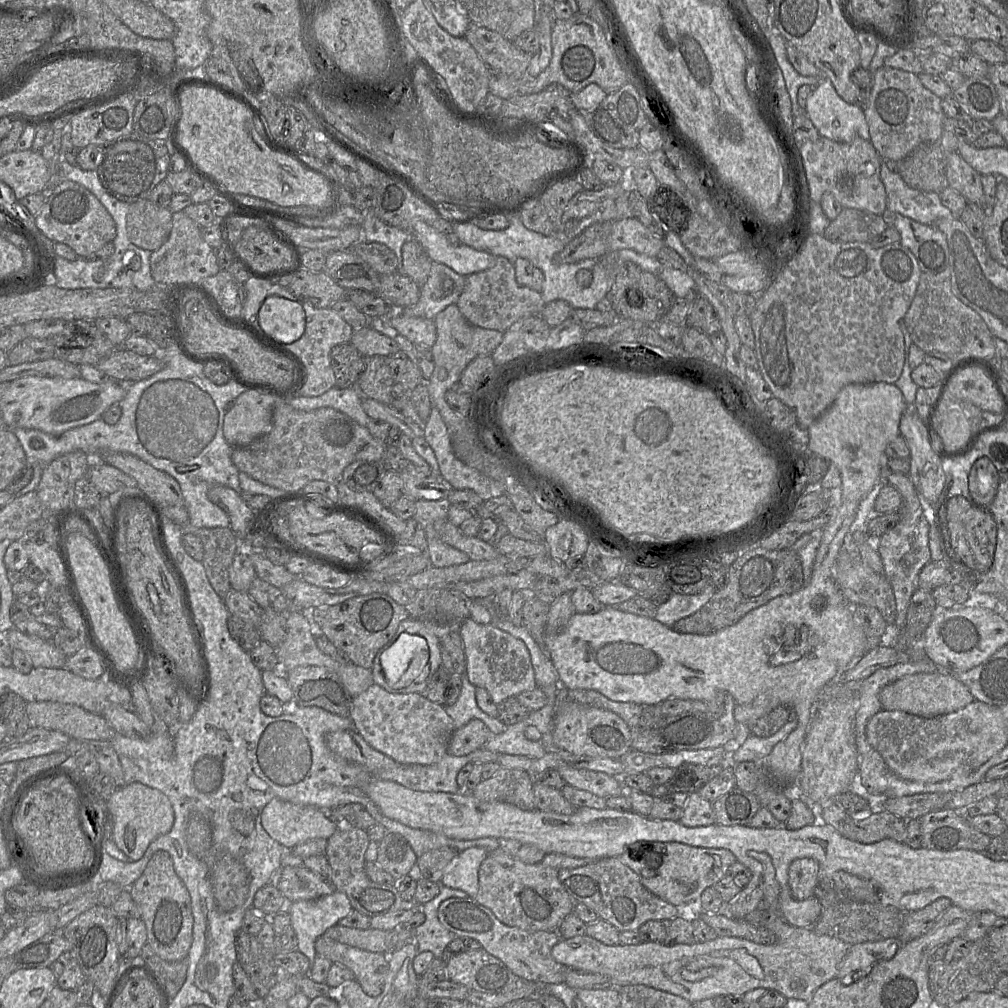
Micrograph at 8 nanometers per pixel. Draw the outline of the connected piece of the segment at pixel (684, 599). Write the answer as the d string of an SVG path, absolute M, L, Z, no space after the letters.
M713 587L694 595L672 593L670 598L658 606L655 620L672 627L678 620L690 616L702 608L716 593Z

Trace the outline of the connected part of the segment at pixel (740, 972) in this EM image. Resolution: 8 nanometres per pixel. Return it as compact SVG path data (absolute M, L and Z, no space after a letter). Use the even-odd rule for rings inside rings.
M749 851L749 856L755 858L763 865L764 894L760 912L765 912L765 920L760 925L765 927L775 936L772 944L759 944L738 937L720 937L708 942L693 944L676 944L673 946L659 942L642 942L637 945L615 945L609 946L587 936L576 936L570 939L561 939L552 948L552 957L563 966L584 973L597 973L609 979L611 987L620 989L630 985L645 985L657 990L680 996L692 1004L700 1000L715 996L739 995L756 988L775 990L786 999L799 999L809 1002L814 992L827 981L837 976L839 967L847 954L850 944L837 938L816 933L812 927L795 927L786 922L778 912L778 898L780 885L776 878L776 871L771 857L764 852ZM717 967L717 973L702 978L700 981L691 982L683 978L682 971L687 968L693 975L700 977L708 969Z

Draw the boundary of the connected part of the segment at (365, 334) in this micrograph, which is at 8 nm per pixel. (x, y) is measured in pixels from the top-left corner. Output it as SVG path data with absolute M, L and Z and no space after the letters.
M370 326L353 330L350 343L364 357L375 355L388 357L400 350L398 344L393 339Z

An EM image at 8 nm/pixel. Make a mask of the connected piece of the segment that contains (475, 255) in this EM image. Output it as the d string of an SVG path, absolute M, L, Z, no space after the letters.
M418 221L413 225L412 238L420 243L432 262L444 264L462 276L482 272L495 264L496 257L492 254L458 243L453 236L440 233L423 221Z

